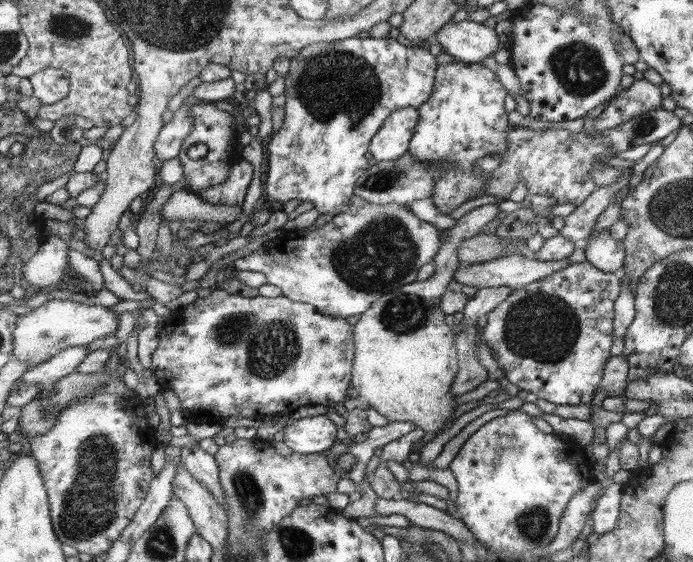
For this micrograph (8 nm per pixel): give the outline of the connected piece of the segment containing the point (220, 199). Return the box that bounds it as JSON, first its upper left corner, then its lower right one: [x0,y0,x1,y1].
[197,160,254,207]

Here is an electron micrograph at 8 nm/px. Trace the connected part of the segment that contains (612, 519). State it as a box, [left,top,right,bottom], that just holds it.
[591,484,622,536]

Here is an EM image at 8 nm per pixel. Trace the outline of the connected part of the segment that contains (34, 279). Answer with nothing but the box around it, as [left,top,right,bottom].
[22,235,69,291]

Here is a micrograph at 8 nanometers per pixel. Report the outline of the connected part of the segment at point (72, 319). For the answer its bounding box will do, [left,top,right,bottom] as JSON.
[13,300,120,369]

